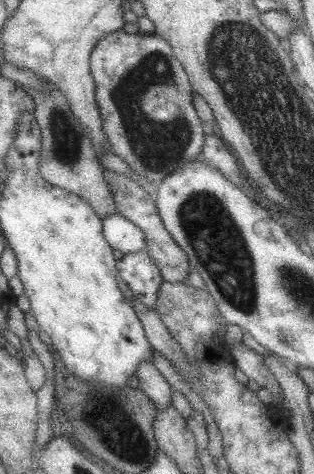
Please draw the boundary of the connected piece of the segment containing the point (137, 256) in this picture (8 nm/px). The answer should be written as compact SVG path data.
M128 252L116 262L116 280L128 285L144 306L154 310L156 290L163 278L160 276L156 263L146 252Z

